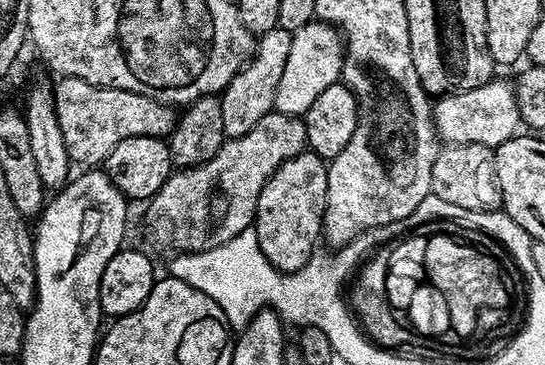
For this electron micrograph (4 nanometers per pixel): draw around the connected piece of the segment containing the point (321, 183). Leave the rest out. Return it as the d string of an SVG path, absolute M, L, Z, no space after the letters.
M307 148L284 160L258 193L252 228L258 237L260 252L283 274L304 268L306 261L315 257L314 245L323 237L322 217L328 196L326 168L322 157Z

